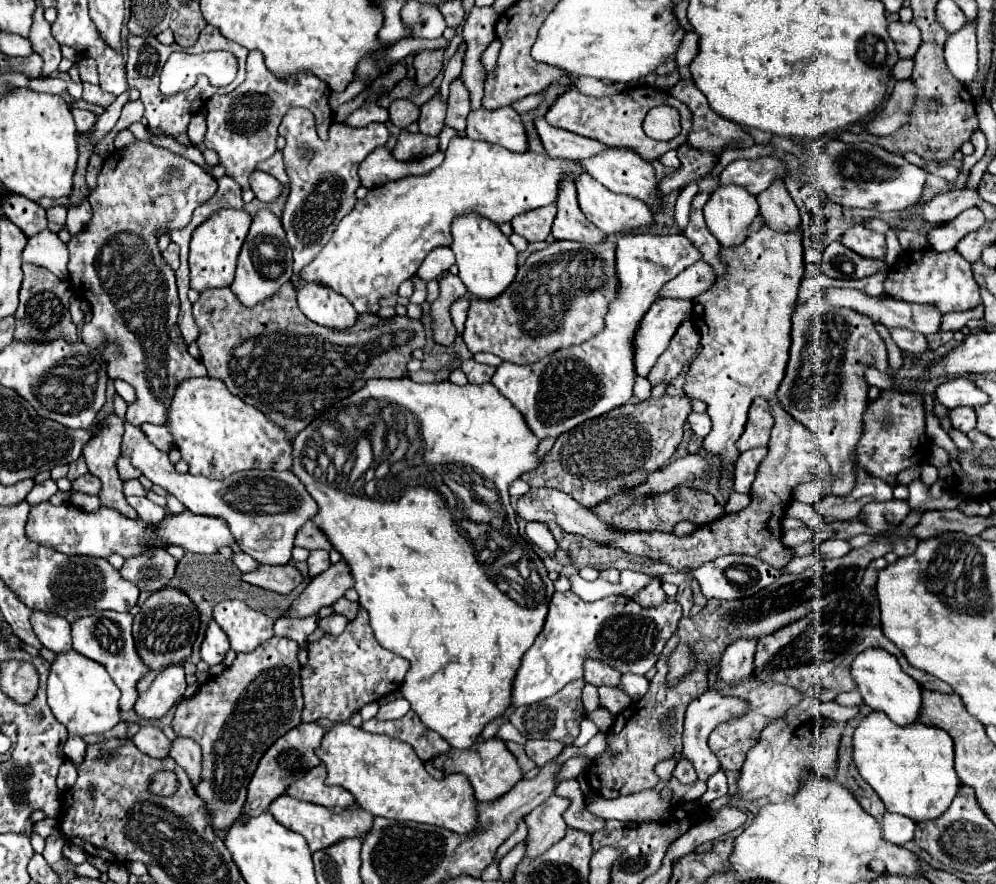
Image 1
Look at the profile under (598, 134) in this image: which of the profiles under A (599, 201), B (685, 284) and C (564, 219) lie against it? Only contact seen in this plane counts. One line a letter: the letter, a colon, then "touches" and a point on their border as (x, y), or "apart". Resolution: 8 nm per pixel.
A: apart
B: apart
C: apart

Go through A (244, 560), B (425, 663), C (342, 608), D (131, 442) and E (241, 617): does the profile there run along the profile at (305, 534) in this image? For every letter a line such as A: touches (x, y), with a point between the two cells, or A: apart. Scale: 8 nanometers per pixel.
A: apart
B: touches (322, 532)
C: apart
D: touches (297, 530)
E: apart

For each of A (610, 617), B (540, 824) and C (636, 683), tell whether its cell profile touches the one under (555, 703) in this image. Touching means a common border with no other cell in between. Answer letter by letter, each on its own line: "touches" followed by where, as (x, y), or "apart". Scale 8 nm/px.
A: touches (546, 697)
B: apart
C: apart

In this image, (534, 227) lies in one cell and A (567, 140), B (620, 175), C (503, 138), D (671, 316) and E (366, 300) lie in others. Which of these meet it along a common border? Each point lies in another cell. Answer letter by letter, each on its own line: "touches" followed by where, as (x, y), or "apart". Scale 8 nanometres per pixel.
A: apart
B: apart
C: apart
D: apart
E: touches (532, 209)

